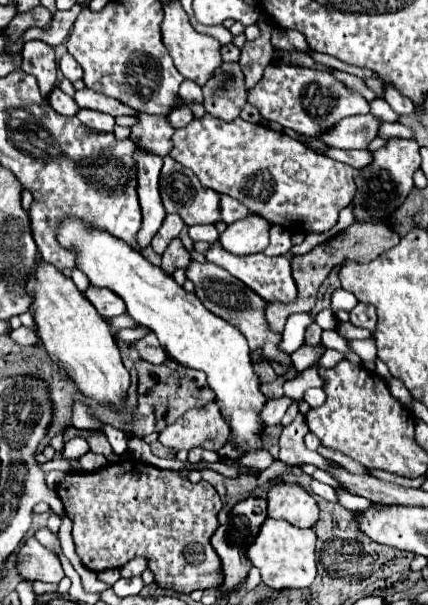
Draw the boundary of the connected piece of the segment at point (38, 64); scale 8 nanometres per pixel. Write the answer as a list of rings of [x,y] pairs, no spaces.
[[[31,40],[31,42],[25,42],[21,56],[23,56],[21,70],[37,78],[39,92],[47,100],[47,96],[55,88],[55,78],[57,78],[57,64],[55,64],[53,48],[41,40]]]

